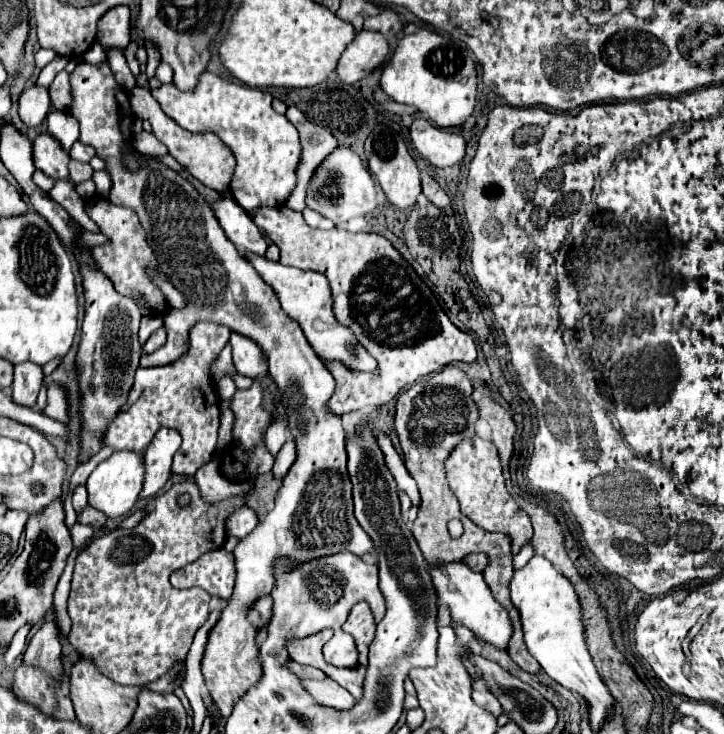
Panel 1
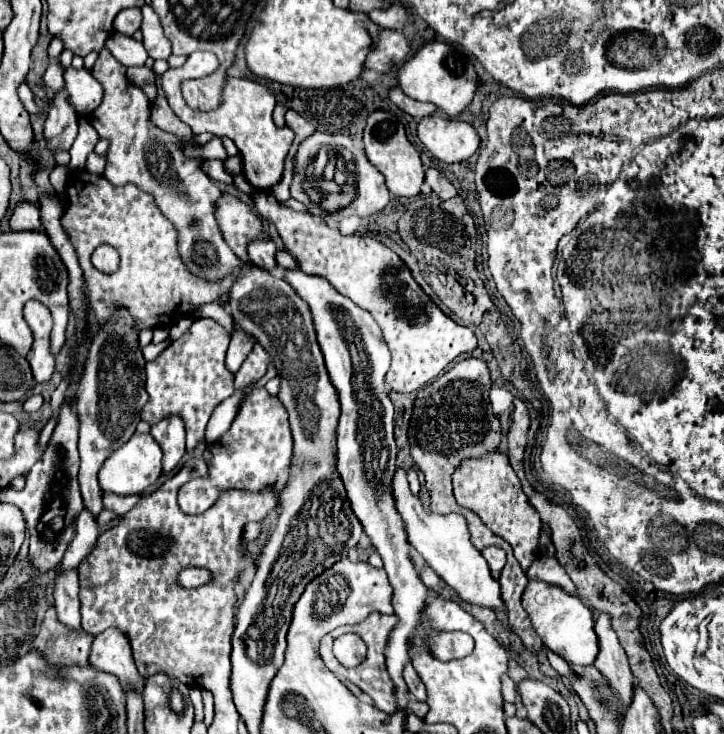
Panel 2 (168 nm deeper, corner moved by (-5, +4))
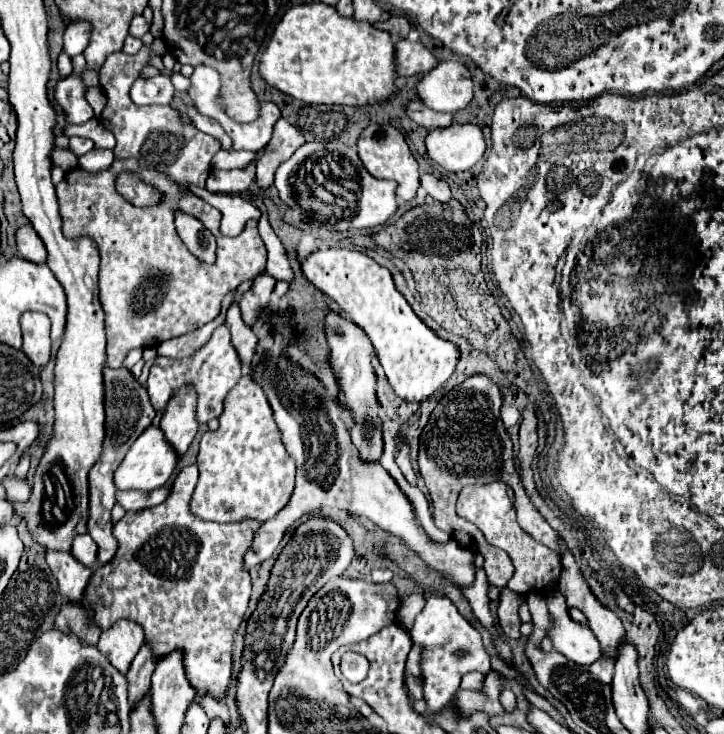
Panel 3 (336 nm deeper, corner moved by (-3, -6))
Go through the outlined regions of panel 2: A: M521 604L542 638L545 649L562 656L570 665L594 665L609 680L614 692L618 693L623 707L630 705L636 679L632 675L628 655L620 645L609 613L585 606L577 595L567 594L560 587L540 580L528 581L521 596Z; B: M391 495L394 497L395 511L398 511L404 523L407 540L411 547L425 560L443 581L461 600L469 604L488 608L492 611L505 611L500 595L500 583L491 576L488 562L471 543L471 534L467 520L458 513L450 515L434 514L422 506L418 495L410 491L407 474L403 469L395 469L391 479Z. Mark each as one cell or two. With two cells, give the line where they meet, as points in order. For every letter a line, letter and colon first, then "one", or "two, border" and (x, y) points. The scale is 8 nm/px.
A: two, border (591, 607), (594, 631), (598, 640), (598, 651), (593, 664)
B: one

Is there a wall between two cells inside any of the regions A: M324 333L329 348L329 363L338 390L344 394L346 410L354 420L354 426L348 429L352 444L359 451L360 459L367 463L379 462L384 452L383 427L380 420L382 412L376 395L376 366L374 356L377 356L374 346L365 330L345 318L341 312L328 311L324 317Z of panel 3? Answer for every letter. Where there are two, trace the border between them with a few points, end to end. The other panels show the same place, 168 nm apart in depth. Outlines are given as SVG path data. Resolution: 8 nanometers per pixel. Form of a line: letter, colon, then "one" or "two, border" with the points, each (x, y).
A: one

